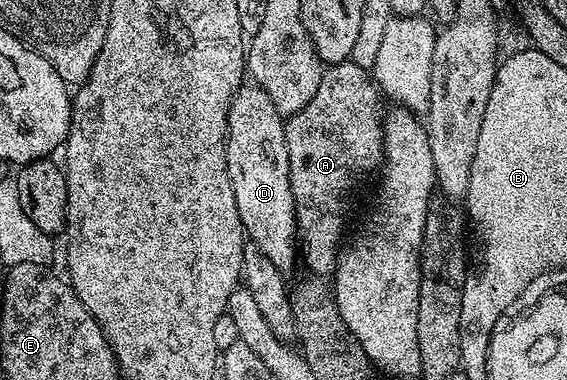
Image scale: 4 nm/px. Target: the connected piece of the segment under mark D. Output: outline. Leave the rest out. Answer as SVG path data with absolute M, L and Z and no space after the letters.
M243 83L233 95L231 106L227 112L227 170L233 183L233 195L237 199L237 215L241 215L244 234L250 244L261 247L273 267L290 271L297 265L297 219L293 191L289 187L289 147L285 143L283 114L273 107L273 99L265 95L265 91L254 83Z

